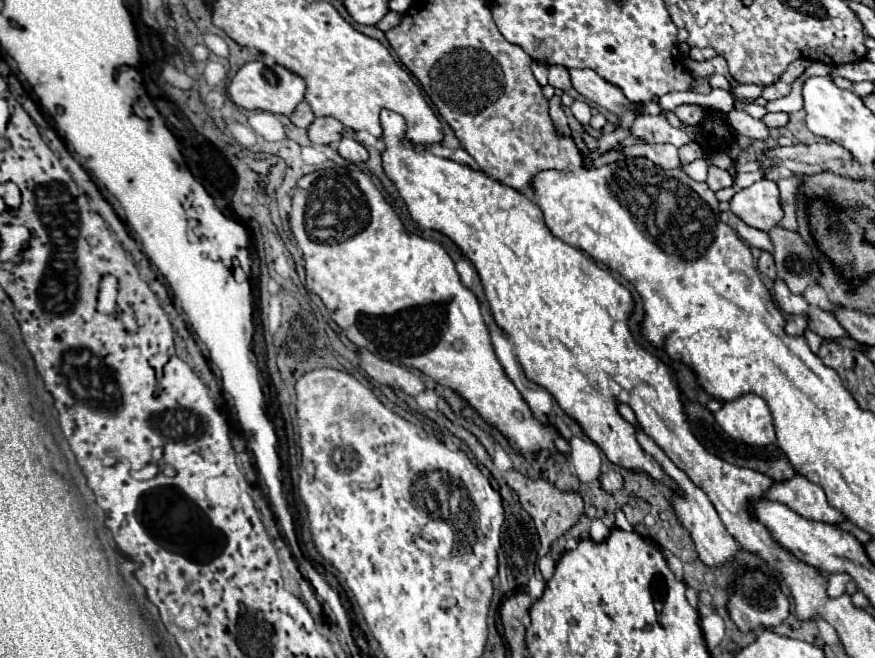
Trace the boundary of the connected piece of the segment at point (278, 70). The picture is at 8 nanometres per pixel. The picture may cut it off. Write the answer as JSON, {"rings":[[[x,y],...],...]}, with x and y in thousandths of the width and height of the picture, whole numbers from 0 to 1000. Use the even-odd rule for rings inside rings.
{"rings":[[[310,90],[287,93],[287,96],[280,96],[266,117],[262,129],[262,147],[275,166],[285,166],[285,169],[296,166],[296,169],[307,169],[317,175],[333,175],[339,166],[339,160],[349,150],[349,123]]]}

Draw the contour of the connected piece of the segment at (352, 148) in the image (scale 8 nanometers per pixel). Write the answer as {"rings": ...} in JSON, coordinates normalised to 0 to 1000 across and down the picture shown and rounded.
{"rings":[[[392,208],[392,211],[387,214],[385,229],[387,229],[390,239],[394,239],[394,242],[399,242],[399,245],[403,245],[403,248],[415,248],[415,245],[422,242],[419,226],[417,226],[410,214],[406,214],[403,208]]]}

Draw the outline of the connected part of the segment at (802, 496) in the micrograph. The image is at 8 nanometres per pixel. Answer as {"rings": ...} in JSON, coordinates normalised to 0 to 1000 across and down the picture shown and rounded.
{"rings":[[[909,722],[897,734],[886,734],[877,746],[877,758],[888,758],[890,764],[906,771],[906,777],[911,777],[911,783],[920,783],[920,789],[934,789],[947,798],[968,792],[961,777],[947,771],[943,746],[918,722]]]}

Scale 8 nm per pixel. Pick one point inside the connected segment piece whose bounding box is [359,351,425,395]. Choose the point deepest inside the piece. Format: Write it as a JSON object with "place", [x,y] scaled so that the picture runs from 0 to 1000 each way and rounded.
{"place":[437,565]}

